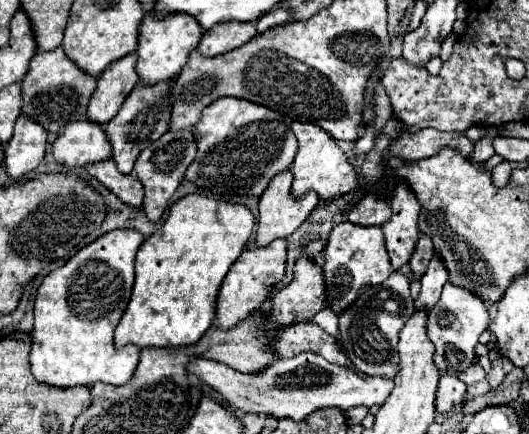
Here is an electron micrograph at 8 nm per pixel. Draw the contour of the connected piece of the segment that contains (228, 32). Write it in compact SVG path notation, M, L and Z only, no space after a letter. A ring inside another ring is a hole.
M224 22L224 26L214 26L212 30L208 30L208 34L202 36L198 50L202 56L212 58L246 44L254 36L256 28L252 22Z

